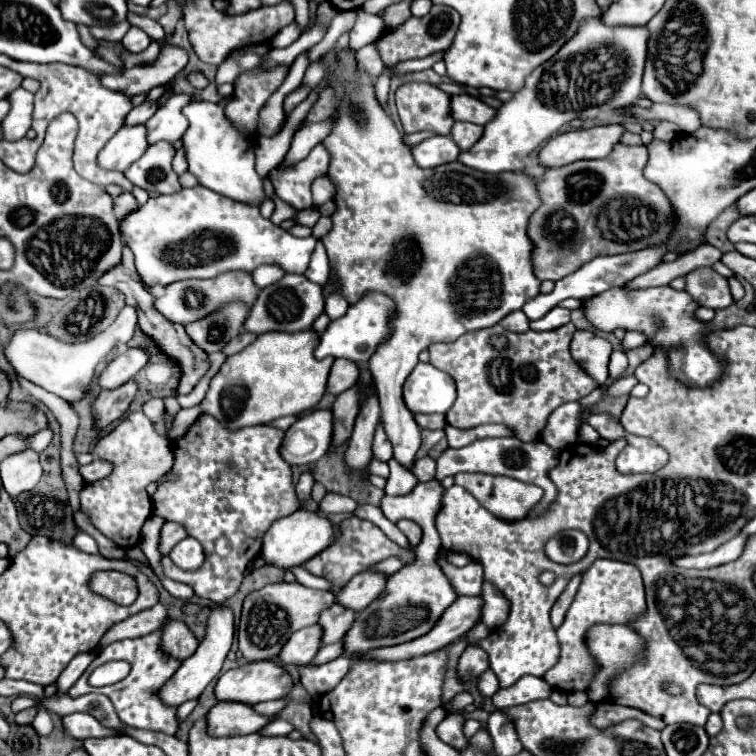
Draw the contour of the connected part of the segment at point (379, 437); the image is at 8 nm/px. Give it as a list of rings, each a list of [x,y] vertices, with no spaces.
[[[379,424],[377,426],[377,432],[375,432],[375,440],[373,440],[373,454],[377,460],[381,462],[389,462],[391,456],[393,456],[393,450],[391,450],[391,442],[383,430],[383,426]]]

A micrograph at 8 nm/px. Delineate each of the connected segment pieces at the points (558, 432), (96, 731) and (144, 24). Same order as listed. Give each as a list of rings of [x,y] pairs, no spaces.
[[[577,402],[559,406],[549,416],[549,422],[543,428],[541,440],[555,450],[565,450],[567,446],[573,446],[577,442],[577,416],[579,416],[579,412],[581,412],[581,406]]]
[[[75,712],[63,718],[63,728],[67,734],[71,734],[73,738],[93,738],[93,736],[114,736],[118,732],[105,730],[95,718],[91,718],[91,714],[87,712]]]
[[[129,12],[129,14],[127,14],[127,22],[129,22],[131,26],[137,26],[137,28],[141,28],[143,32],[147,32],[147,36],[153,38],[153,40],[163,40],[163,38],[165,38],[165,32],[163,32],[161,24],[155,22],[155,20],[151,20],[151,18],[147,18],[147,16],[139,16],[139,14],[135,14],[135,12]]]

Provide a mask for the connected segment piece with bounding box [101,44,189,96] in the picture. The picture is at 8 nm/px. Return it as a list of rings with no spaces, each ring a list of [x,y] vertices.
[[[161,44],[159,56],[151,64],[125,68],[121,74],[105,74],[101,76],[103,86],[111,90],[125,92],[129,96],[137,96],[143,92],[149,92],[155,86],[163,86],[175,78],[185,66],[187,66],[189,54],[187,50],[173,46],[173,44]]]

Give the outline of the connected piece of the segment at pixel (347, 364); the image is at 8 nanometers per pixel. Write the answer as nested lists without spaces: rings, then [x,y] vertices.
[[[337,358],[331,368],[331,374],[329,374],[327,392],[339,396],[341,392],[349,390],[357,382],[359,382],[359,364],[345,360],[345,358]]]

